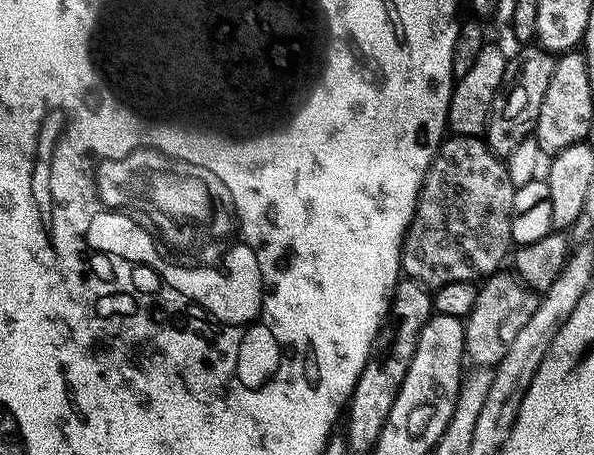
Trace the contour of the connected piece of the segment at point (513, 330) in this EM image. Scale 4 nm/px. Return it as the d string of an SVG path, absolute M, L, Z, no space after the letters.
M498 271L478 288L475 307L465 321L465 351L468 360L477 367L495 367L507 355L507 347L519 336L527 319L535 315L538 294L526 289L520 277L512 272Z

